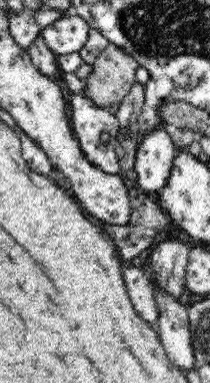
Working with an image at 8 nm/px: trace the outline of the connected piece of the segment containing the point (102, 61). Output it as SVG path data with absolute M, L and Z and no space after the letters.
M109 43L93 62L91 74L84 80L85 91L81 94L105 110L120 105L135 85L135 72L139 67L131 54Z

